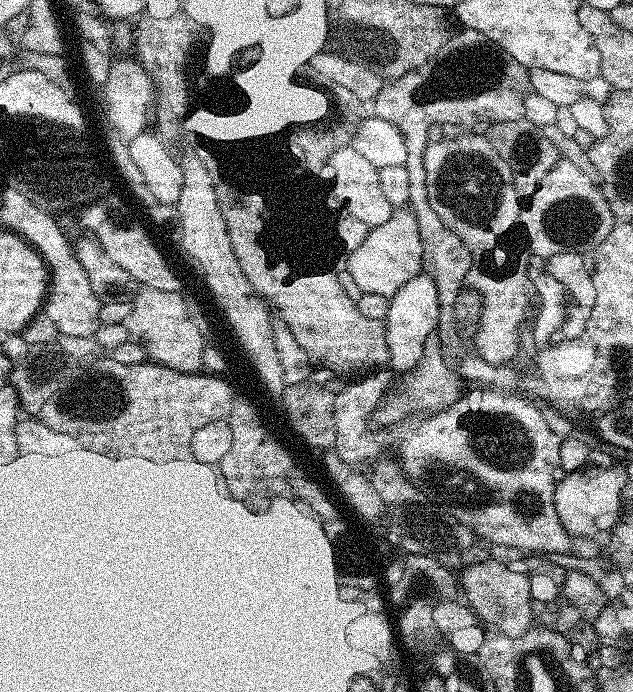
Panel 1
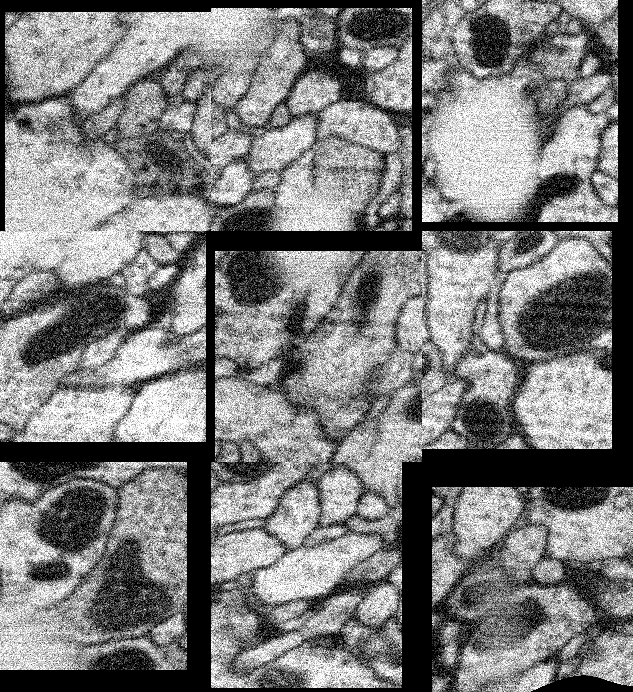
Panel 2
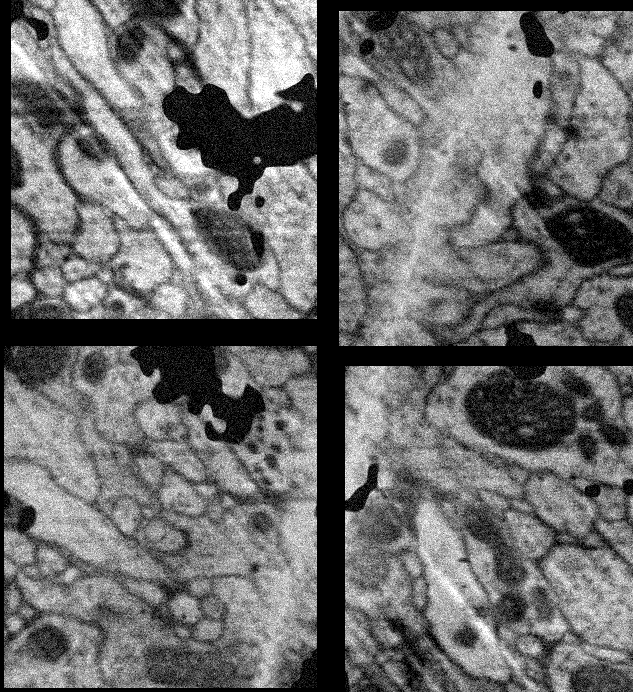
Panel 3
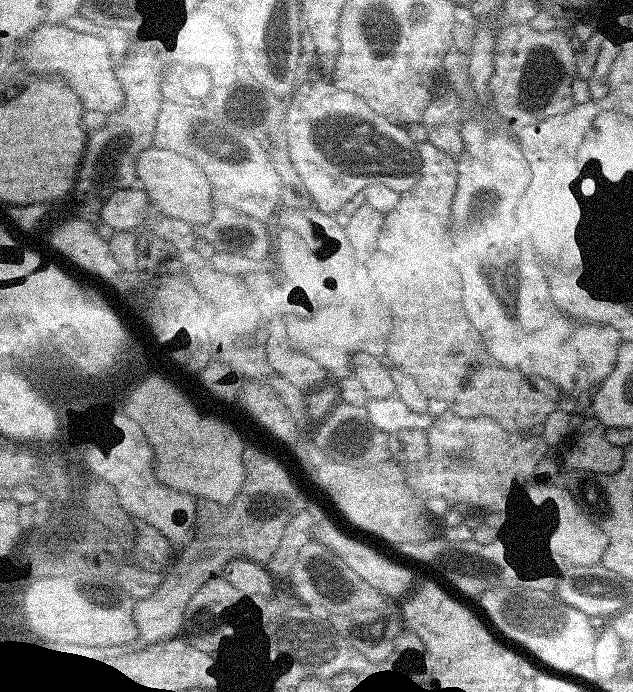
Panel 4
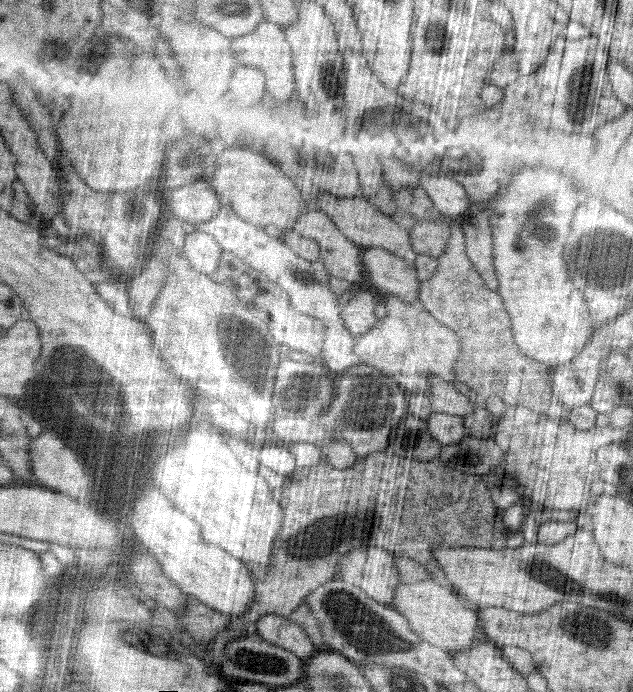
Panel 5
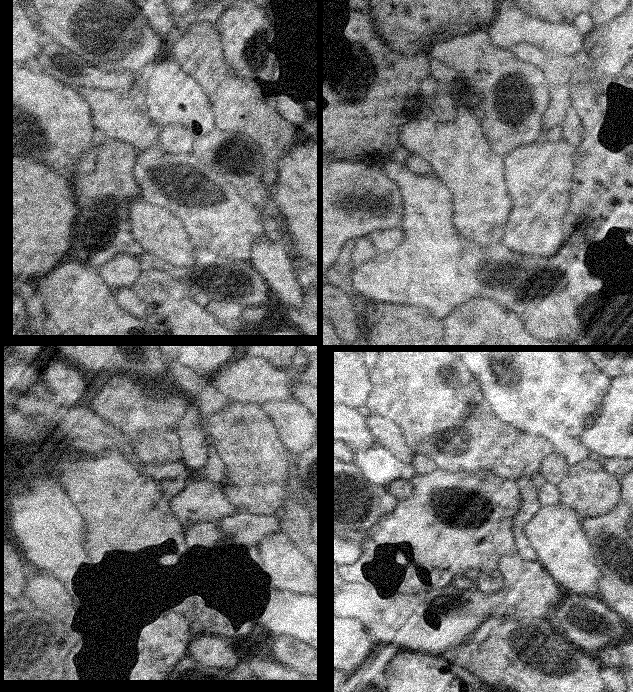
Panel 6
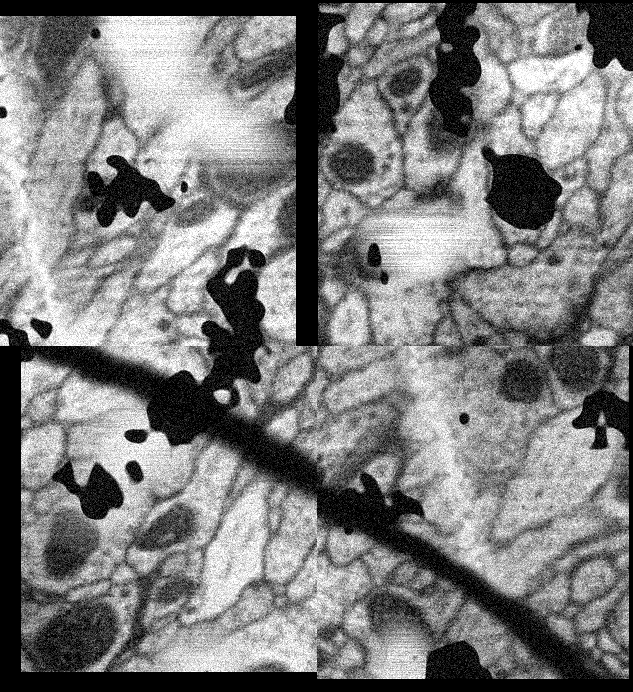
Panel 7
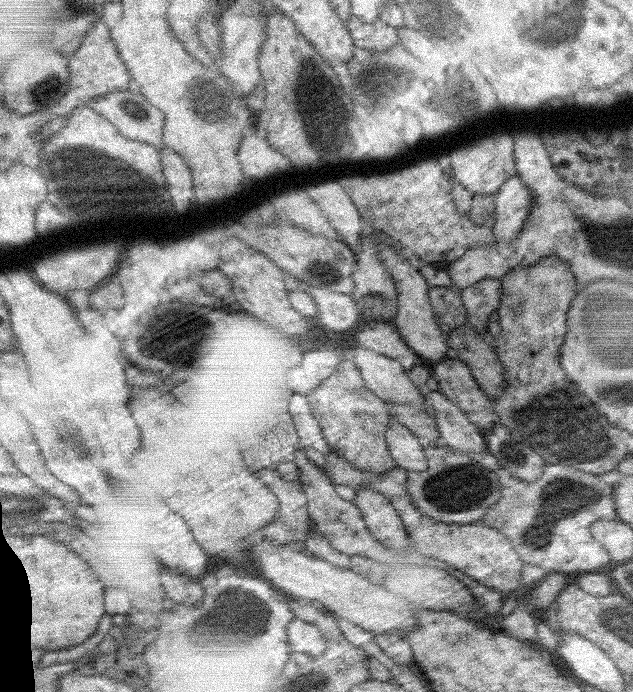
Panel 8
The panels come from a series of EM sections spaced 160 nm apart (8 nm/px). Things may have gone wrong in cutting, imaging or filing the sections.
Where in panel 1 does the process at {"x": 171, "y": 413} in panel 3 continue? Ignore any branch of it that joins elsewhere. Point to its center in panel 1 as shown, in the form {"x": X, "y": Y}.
{"x": 210, "y": 444}

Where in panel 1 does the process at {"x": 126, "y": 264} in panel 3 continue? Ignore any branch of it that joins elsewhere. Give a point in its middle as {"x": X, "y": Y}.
{"x": 159, "y": 324}

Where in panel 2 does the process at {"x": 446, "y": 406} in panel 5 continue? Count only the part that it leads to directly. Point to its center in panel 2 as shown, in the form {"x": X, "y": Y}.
{"x": 280, "y": 145}

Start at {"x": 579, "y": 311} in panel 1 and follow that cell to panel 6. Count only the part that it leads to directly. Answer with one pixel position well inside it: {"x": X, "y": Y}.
{"x": 537, "y": 175}

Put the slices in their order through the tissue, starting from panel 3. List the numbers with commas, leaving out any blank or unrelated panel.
3, 7, 1, 8, 2, 6, 4, 5

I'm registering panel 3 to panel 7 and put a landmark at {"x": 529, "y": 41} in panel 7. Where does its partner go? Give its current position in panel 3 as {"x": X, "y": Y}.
{"x": 433, "y": 58}

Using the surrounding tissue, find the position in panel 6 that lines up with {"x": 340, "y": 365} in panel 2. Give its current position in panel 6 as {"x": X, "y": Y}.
{"x": 264, "y": 144}

